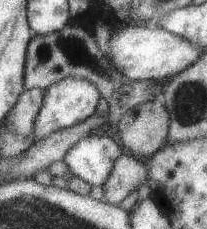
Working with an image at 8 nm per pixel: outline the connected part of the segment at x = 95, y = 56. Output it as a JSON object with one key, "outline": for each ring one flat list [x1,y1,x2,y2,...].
{"outline":[[80,20,67,24,60,31,51,35,36,35,31,40,27,50,27,70,25,71,25,87,27,89,40,89,65,79,66,77,80,77,89,80,100,91,101,97,107,101,107,122,109,125,120,120,121,116,137,104,152,100,161,100,161,86,148,79,130,80,125,77,102,54,96,45,94,35,86,29]]}

